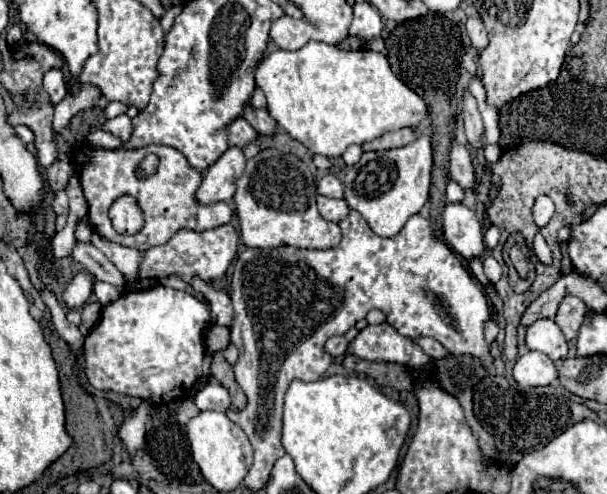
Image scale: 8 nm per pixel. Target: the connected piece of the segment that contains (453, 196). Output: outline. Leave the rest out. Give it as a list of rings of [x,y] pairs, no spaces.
[[[449,182],[447,184],[447,202],[451,202],[451,204],[455,204],[455,202],[461,202],[465,198],[465,192],[463,192],[463,188],[457,184],[457,182]]]

